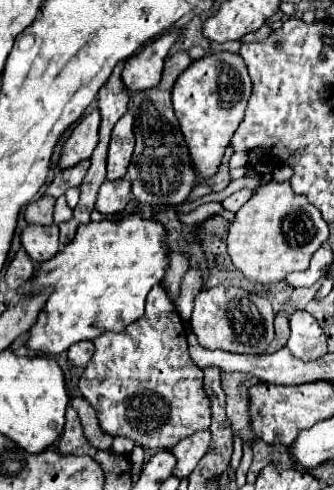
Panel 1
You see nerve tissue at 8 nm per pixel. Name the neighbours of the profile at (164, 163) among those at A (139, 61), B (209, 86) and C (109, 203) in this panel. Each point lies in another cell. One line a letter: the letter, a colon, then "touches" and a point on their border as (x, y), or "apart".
A: touches (158, 82)
B: touches (180, 126)
C: touches (131, 185)

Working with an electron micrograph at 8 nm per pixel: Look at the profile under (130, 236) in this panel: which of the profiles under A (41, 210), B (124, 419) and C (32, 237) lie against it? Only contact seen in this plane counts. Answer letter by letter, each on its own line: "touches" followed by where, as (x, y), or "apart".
A: apart
B: touches (133, 321)
C: touches (52, 256)

